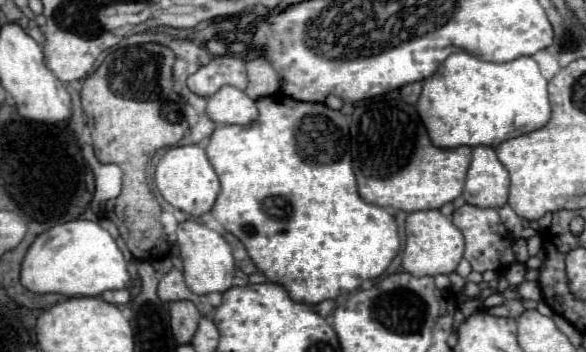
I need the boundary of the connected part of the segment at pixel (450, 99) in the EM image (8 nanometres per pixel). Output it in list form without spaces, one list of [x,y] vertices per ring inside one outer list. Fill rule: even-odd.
[[[458,51],[432,77],[424,79],[416,109],[436,147],[496,147],[506,139],[536,131],[548,123],[550,101],[546,85],[548,81],[532,57],[518,57],[508,63],[486,63],[466,51]]]

